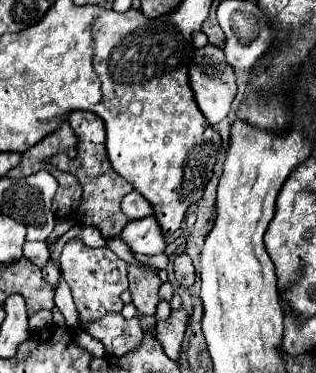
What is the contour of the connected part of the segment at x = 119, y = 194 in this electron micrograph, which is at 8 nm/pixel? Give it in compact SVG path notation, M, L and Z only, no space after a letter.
M73 111L69 115L69 125L73 127L77 139L79 139L79 153L75 159L69 159L65 153L59 153L55 157L51 157L51 165L55 165L57 169L63 172L73 174L83 185L83 199L79 205L79 221L83 225L93 225L101 231L101 235L105 239L113 239L119 237L119 229L123 229L127 217L121 211L119 203L121 199L133 189L131 183L127 183L121 175L117 175L109 163L109 157L105 153L105 125L103 121L89 113L89 111Z

